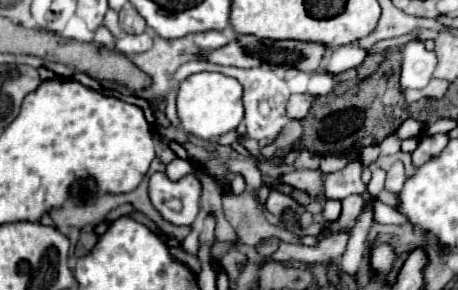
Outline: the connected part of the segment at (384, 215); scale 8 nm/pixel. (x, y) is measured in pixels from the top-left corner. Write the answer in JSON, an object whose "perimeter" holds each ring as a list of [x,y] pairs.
{"perimeter":[[[368,190],[362,194],[364,204],[372,206],[372,220],[376,224],[408,224],[406,216],[402,216],[400,212],[396,212],[392,206],[382,204],[378,198],[374,198]]]}

